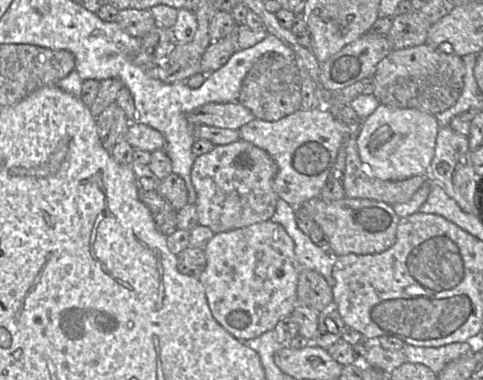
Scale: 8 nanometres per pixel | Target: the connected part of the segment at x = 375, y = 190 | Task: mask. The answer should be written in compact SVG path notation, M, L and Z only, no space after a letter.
M359 128L348 130L343 178L345 197L371 199L389 205L408 202L427 182L426 176L417 175L401 181L381 180L375 177L360 158L356 142L358 131Z

